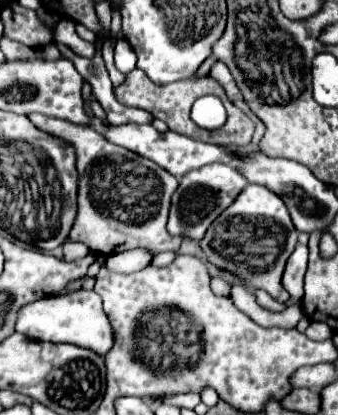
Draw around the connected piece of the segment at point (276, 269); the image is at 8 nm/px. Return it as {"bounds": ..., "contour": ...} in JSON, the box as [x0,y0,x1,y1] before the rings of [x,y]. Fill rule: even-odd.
{"bounds":[201,185,297,303],"contour":[[[247,185],[243,193],[211,223],[207,229],[207,247],[201,247],[207,261],[243,281],[247,289],[263,289],[275,301],[285,303],[289,293],[281,285],[283,269],[297,245],[297,229],[291,223],[285,203],[263,189],[261,185]]]}

